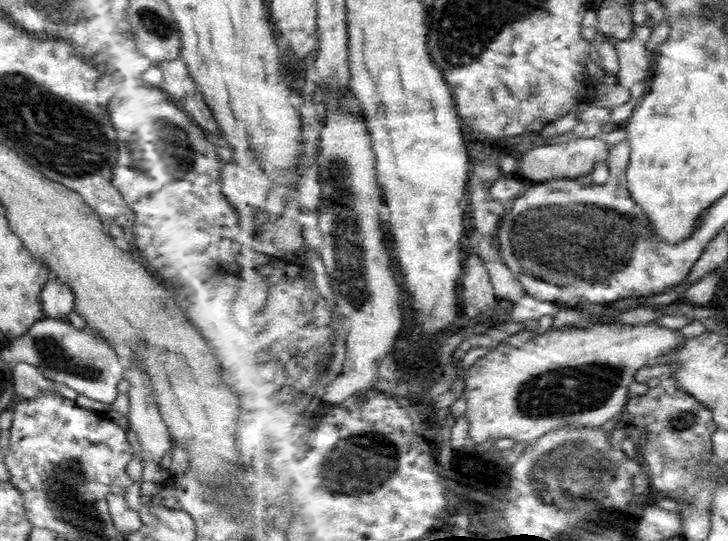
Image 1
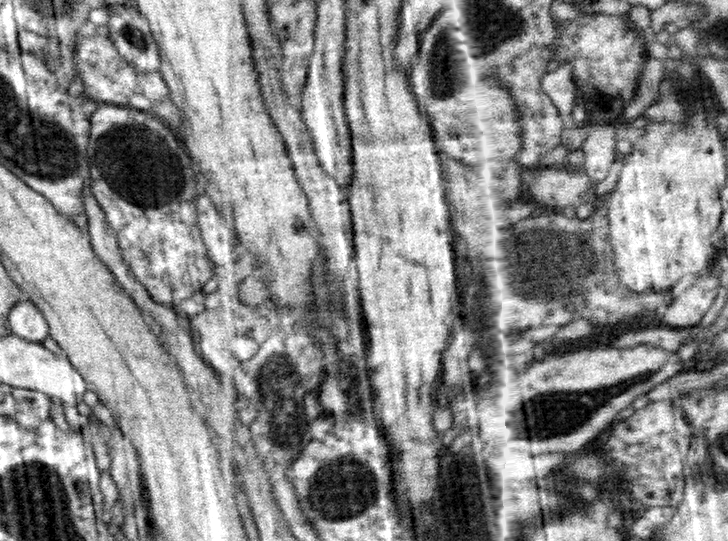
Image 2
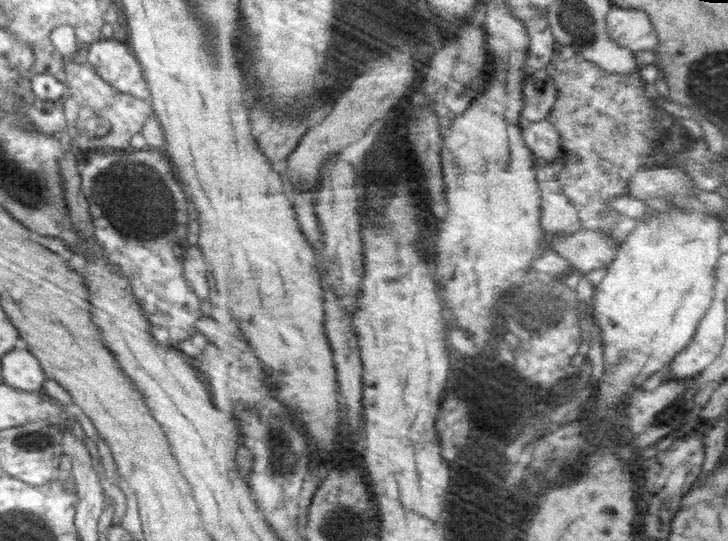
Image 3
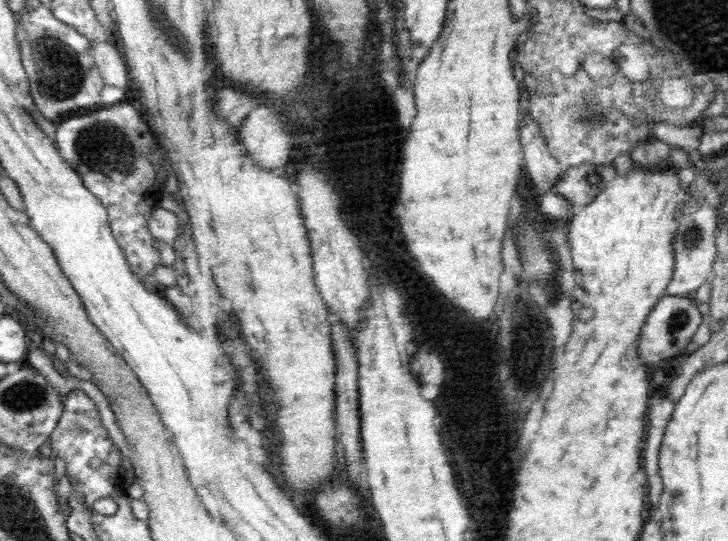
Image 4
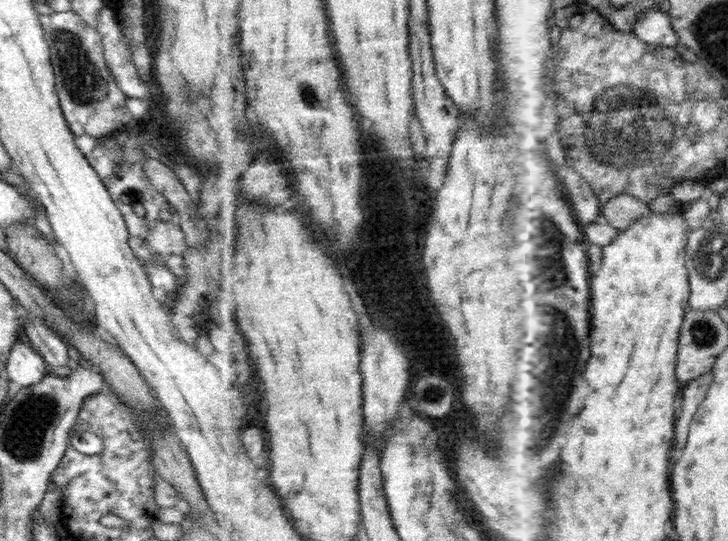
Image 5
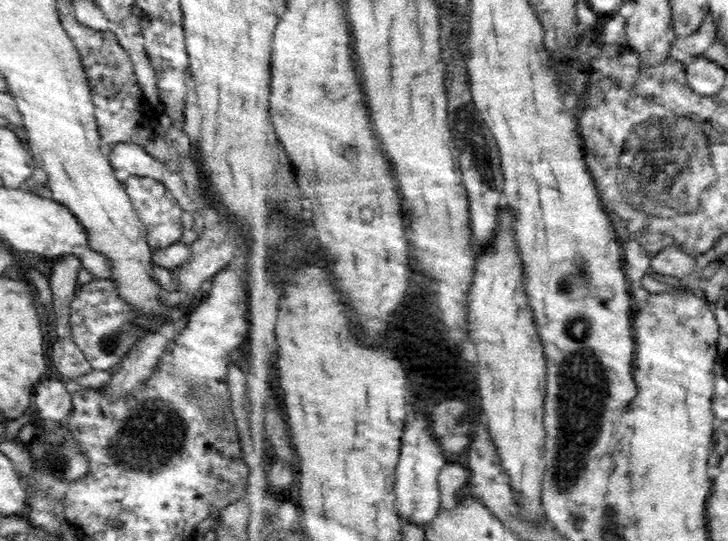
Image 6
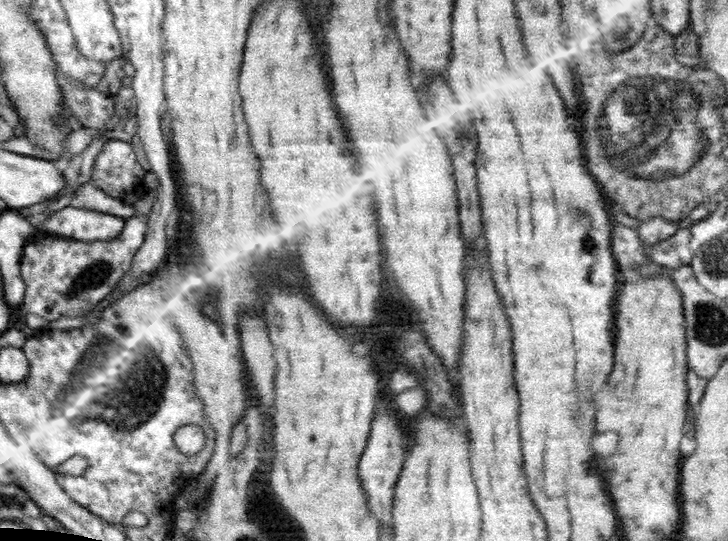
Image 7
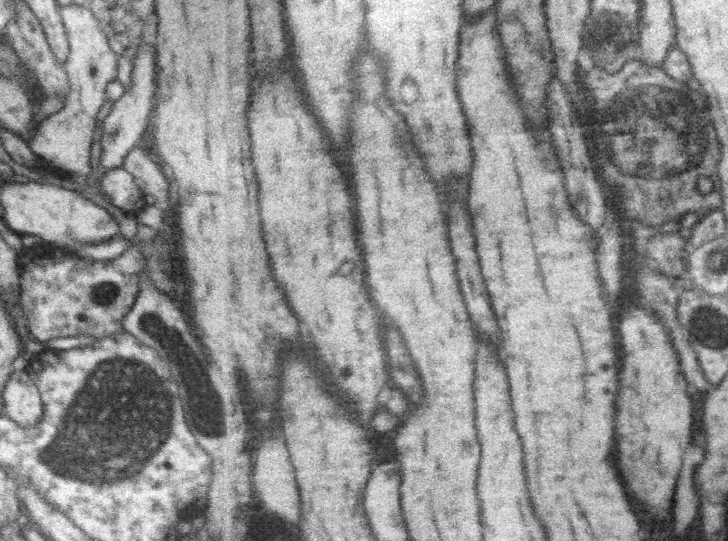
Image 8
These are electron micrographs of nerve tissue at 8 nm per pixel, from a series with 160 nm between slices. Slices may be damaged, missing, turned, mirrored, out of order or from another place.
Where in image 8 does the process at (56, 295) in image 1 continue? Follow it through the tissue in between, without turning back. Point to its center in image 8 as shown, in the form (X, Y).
(21, 401)

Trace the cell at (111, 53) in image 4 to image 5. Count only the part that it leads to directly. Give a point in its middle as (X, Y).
(117, 55)

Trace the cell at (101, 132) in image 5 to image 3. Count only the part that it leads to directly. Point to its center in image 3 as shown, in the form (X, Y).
(98, 118)

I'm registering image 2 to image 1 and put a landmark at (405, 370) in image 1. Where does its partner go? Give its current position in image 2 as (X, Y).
(381, 400)

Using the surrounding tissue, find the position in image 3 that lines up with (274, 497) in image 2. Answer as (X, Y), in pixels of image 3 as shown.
(270, 534)

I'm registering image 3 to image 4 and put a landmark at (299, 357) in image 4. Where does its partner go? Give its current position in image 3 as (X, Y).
(313, 414)

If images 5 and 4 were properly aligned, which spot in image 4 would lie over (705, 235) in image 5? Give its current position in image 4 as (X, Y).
(682, 212)

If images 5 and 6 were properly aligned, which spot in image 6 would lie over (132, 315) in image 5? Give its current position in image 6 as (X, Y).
(163, 335)

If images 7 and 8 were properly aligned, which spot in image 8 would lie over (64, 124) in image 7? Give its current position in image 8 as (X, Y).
(64, 145)

